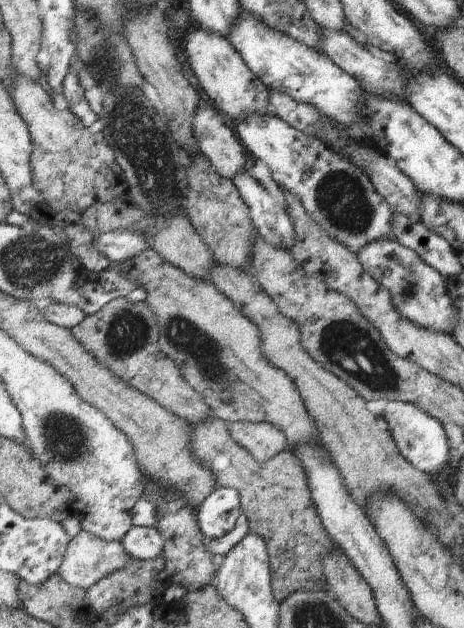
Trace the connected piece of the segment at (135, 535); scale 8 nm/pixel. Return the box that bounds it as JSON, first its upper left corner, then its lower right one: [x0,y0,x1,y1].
[120,526,164,560]

